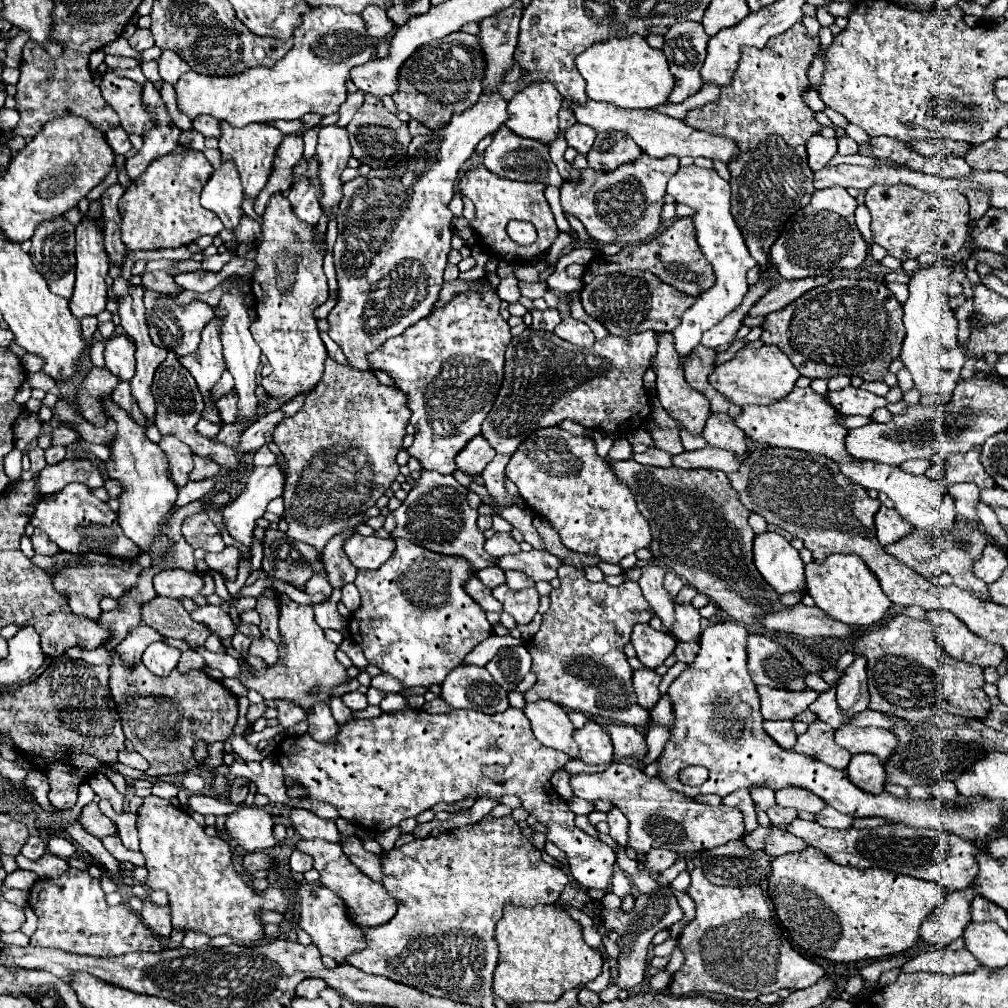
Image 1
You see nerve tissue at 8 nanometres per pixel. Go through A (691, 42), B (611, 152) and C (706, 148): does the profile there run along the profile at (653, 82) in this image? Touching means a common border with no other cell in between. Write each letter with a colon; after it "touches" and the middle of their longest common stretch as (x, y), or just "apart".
A: touches (669, 72)
B: apart
C: touches (620, 106)

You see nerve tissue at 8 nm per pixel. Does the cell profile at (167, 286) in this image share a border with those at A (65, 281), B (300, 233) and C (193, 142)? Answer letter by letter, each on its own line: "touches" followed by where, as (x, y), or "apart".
A: apart
B: apart
C: apart

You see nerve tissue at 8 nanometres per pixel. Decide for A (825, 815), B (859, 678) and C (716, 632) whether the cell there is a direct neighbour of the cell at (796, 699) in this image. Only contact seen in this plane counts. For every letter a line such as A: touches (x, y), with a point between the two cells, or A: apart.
A: apart
B: apart
C: touches (760, 703)

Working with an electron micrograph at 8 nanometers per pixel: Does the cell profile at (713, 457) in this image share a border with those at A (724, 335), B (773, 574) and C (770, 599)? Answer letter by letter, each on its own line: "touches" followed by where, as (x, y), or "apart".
A: apart
B: apart
C: touches (701, 468)

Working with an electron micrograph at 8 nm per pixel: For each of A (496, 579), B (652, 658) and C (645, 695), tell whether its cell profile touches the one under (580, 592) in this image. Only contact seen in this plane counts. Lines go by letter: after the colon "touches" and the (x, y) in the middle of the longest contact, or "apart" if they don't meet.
A: apart
B: touches (634, 626)
C: touches (636, 694)

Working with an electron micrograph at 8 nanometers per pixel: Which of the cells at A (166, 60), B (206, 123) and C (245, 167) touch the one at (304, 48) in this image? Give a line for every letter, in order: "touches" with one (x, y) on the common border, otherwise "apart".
A: touches (181, 76)
B: touches (207, 114)
C: touches (242, 126)

